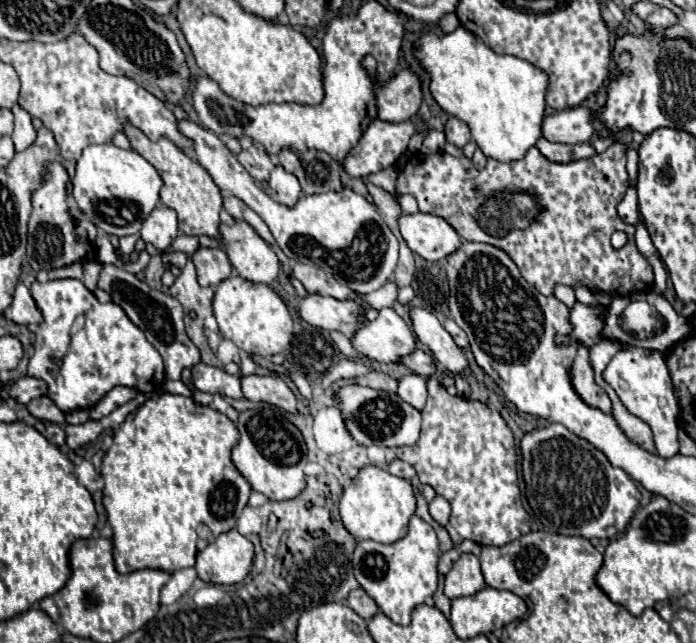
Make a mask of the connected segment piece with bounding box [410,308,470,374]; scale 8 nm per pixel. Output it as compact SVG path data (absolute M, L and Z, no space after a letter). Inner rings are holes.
M410 308L410 318L412 318L412 330L416 338L426 344L434 358L450 372L462 372L468 368L468 358L464 356L464 350L452 342L452 336L444 330L444 326L438 322L434 314L422 308Z

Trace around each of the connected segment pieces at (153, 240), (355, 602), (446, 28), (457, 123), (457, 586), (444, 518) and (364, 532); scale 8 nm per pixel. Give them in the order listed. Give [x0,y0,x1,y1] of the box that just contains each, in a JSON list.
[[142,206,178,252],[346,588,378,620],[438,14,460,34],[444,118,472,148],[444,554,486,598],[430,496,450,526],[340,466,416,542]]

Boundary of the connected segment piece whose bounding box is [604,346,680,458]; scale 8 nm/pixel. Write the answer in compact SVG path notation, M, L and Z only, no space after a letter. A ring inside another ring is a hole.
M622 348L604 370L604 380L616 390L622 404L646 424L650 424L654 432L656 450L662 458L672 458L680 452L678 442L678 414L680 406L676 402L676 392L672 390L672 378L668 374L666 360L662 352L648 352L642 348Z

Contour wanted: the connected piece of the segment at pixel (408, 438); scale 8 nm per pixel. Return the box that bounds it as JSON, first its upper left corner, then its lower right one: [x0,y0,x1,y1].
[334,384,420,448]

